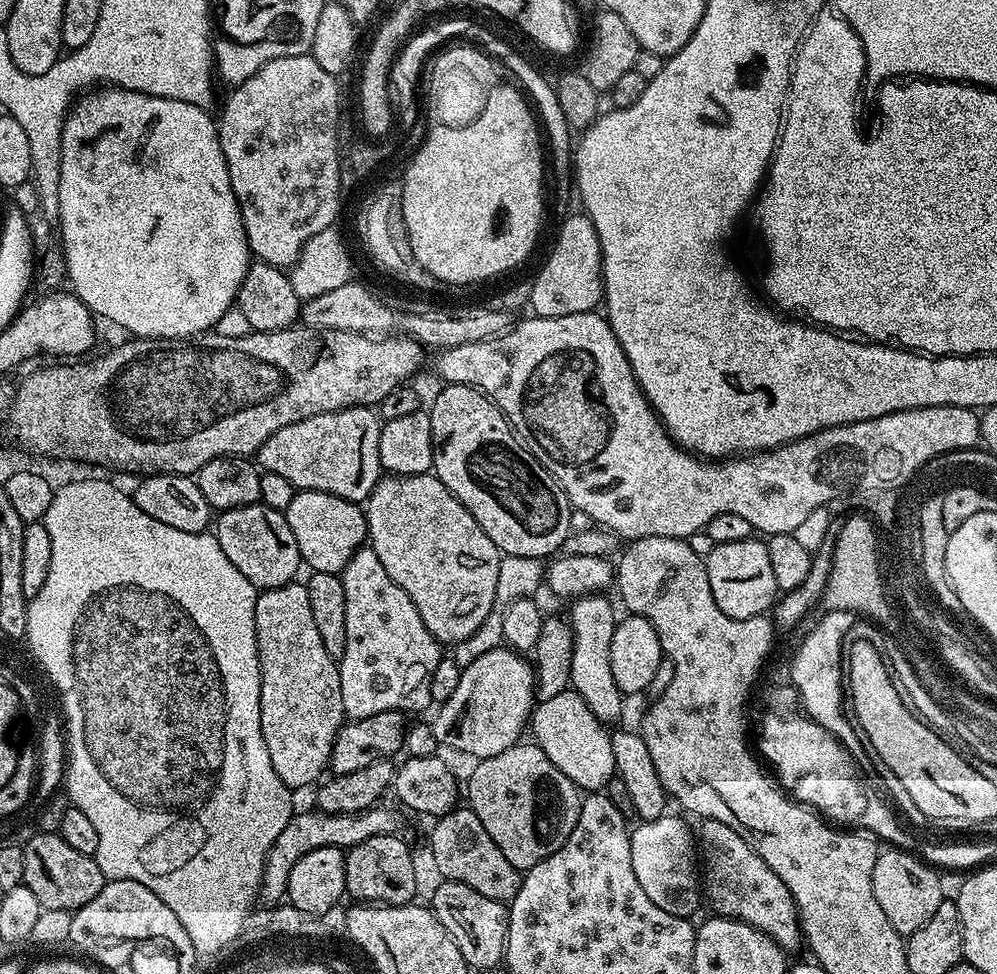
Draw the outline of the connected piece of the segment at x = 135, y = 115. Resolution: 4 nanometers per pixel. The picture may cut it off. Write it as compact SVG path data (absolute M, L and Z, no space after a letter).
M100 86L81 95L64 118L56 212L58 217L60 216L60 240L64 243L62 255L66 276L69 281L72 279L71 291L92 313L99 319L101 316L102 319L125 328L128 334L136 338L187 340L189 336L198 336L215 329L218 318L222 318L222 314L226 314L226 310L235 305L238 290L248 273L250 253L246 232L242 226L242 214L230 186L230 170L222 154L220 129L217 121L213 117L211 120L208 115L205 109L190 102L158 98L115 86Z

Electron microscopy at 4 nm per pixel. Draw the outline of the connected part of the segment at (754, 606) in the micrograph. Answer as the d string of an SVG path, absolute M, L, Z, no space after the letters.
M759 539L712 544L708 556L706 552L704 565L710 578L714 602L718 602L718 610L722 610L722 614L730 614L730 618L754 618L765 615L778 599L768 546L763 539Z

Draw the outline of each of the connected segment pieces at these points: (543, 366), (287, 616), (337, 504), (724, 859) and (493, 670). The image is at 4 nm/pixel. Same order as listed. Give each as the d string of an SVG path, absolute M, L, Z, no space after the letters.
M593 310L582 314L566 314L565 316L537 316L532 320L524 320L513 323L512 328L506 334L498 338L490 338L484 342L470 342L467 346L454 346L445 348L439 353L436 360L436 372L441 376L444 384L465 384L471 388L478 388L505 416L512 425L513 432L522 441L523 447L531 452L532 457L551 474L562 486L566 498L572 503L573 509L584 516L589 516L601 529L607 530L625 541L641 540L642 538L674 538L675 540L688 540L695 532L703 533L708 527L710 518L718 518L718 514L738 514L750 522L750 526L757 533L765 537L783 532L792 533L809 514L814 510L831 505L831 500L839 496L852 496L863 494L866 491L886 490L887 488L901 489L903 483L913 479L916 472L927 460L934 461L952 451L966 451L975 449L981 443L980 418L973 409L962 406L926 406L925 408L911 408L910 410L898 410L894 414L886 414L882 418L870 418L853 424L839 424L833 428L824 428L820 432L810 434L801 440L795 440L792 444L784 444L781 448L770 448L767 452L753 452L741 454L735 458L723 460L701 459L701 457L684 451L664 429L652 404L644 397L644 391L640 389L640 383L634 378L634 370L614 334L607 319L599 311Z
M293 582L263 589L256 598L254 626L260 651L260 721L262 738L270 754L270 766L274 766L274 774L282 778L287 788L299 790L307 784L315 785L325 775L334 738L345 724L346 717L342 706L340 665L333 656L326 654L326 645L318 634L318 625L314 623L314 613L310 610L307 583Z
M297 491L290 506L283 512L294 538L298 542L301 561L309 564L312 572L343 572L352 555L365 547L368 538L368 523L364 508L357 501L338 498L325 492Z
M701 819L699 824L698 856L702 861L702 892L707 903L708 900L712 903L711 911L715 915L730 916L734 920L741 920L762 930L762 934L770 937L778 947L784 949L785 953L792 954L796 947L801 947L802 937L800 916L796 912L796 903L790 890L786 890L786 882L782 882L782 878L778 878L778 874L774 874L774 870L770 870L770 866L766 866L764 859L758 854L754 854L754 850L750 846L746 846L743 838L734 834L734 830L730 830L730 826L726 826L726 822Z
M501 646L490 650L487 654L482 654L481 657L472 662L470 666L461 669L460 676L458 680L457 689L454 690L454 693L450 694L450 698L446 700L444 704L439 705L439 708L436 710L437 714L435 718L432 718L431 726L432 732L435 734L435 738L438 744L450 745L474 754L478 759L485 760L486 758L494 757L495 754L500 754L503 750L509 749L510 746L519 743L521 739L521 732L524 728L527 727L529 723L531 713L535 703L535 669L533 665L528 661L528 663L523 659L525 658L521 653L518 653L516 650L511 649L506 646Z

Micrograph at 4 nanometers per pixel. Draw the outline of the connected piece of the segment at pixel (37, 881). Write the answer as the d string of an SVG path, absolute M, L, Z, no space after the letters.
M37 831L22 845L24 850L24 884L38 898L41 909L66 910L73 913L86 906L104 889L106 877L95 856L78 854L57 833Z

